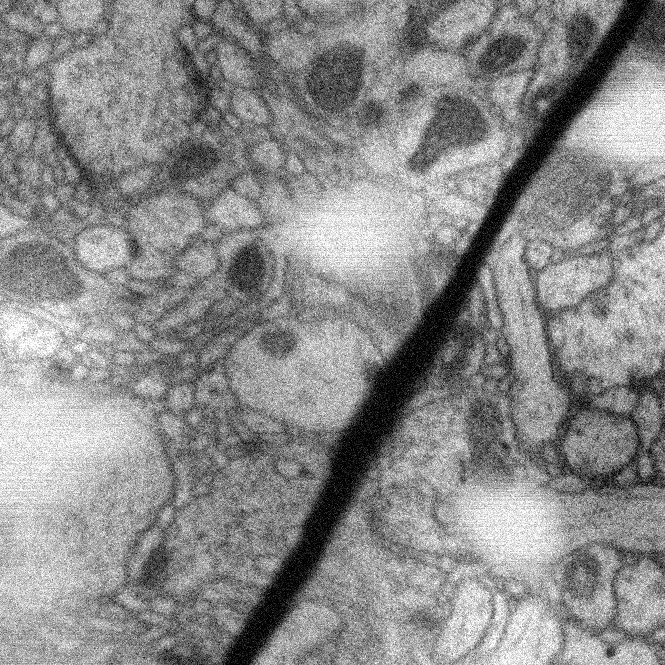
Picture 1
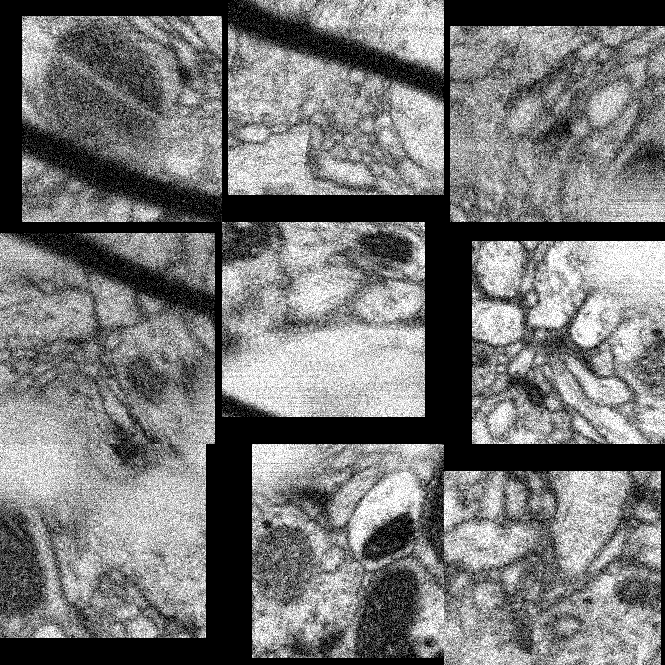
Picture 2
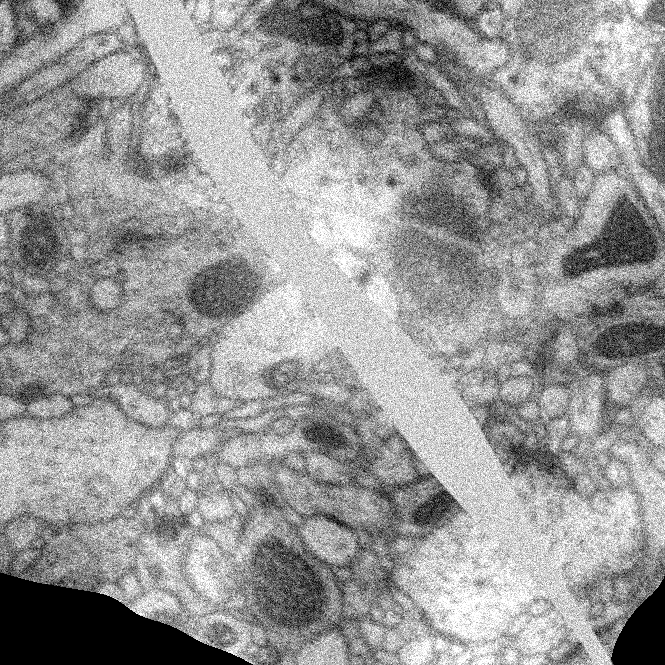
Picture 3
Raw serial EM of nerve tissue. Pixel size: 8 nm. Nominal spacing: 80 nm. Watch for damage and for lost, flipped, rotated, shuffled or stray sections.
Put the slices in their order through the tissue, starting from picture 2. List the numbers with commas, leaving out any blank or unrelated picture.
2, 3, 1

